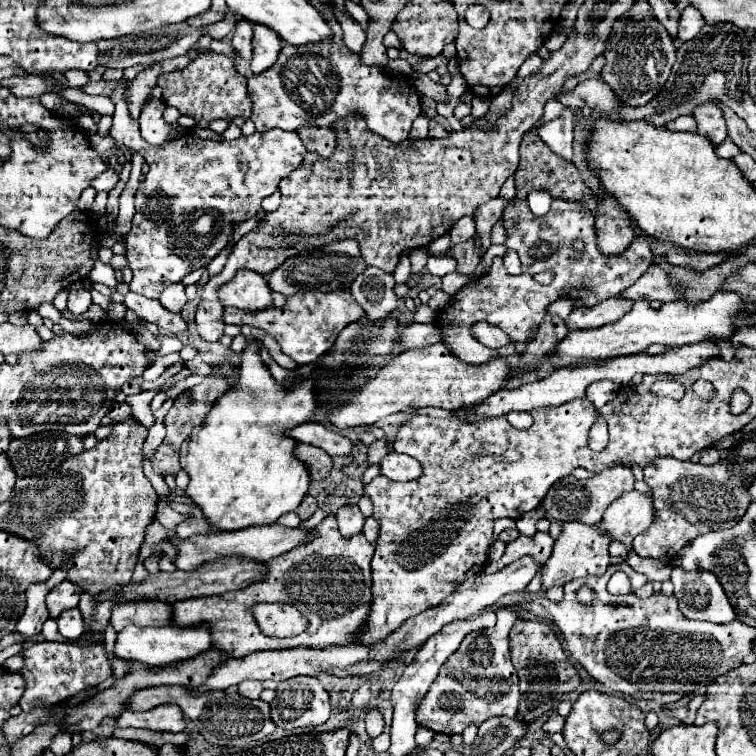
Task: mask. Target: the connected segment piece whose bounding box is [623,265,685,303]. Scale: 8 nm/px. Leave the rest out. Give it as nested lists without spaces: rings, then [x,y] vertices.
[[[659,265],[651,267],[645,275],[639,277],[635,285],[631,285],[627,291],[623,291],[623,297],[629,297],[633,301],[653,301],[659,299],[661,303],[681,299],[685,289],[681,285],[673,285],[667,271],[663,271]]]

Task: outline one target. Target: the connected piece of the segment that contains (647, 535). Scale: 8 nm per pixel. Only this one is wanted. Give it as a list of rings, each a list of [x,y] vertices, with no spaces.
[[[671,457],[655,459],[655,463],[647,465],[643,469],[645,475],[643,479],[651,487],[657,515],[655,515],[655,523],[633,539],[635,553],[639,557],[671,559],[691,539],[707,531],[733,527],[743,517],[743,511],[751,503],[749,493],[739,479],[741,471],[753,475],[755,467],[751,467],[751,463],[747,467],[727,467],[725,463],[715,463],[711,467],[705,467],[701,463],[677,461]]]

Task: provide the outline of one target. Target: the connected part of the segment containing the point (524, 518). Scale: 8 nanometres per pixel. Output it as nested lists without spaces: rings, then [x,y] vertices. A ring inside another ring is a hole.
[[[537,507],[535,511],[529,511],[527,515],[521,515],[519,519],[517,519],[517,529],[519,529],[519,533],[521,535],[535,535],[537,533],[537,521],[539,519],[543,519],[545,517],[545,511],[543,511],[543,507]]]

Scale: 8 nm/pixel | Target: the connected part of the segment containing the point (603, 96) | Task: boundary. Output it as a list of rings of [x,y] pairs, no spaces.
[[[595,77],[585,79],[567,95],[557,93],[555,99],[567,107],[573,107],[573,109],[589,107],[589,109],[595,109],[597,113],[603,113],[603,115],[609,115],[621,103],[609,85],[601,79],[595,79]]]

